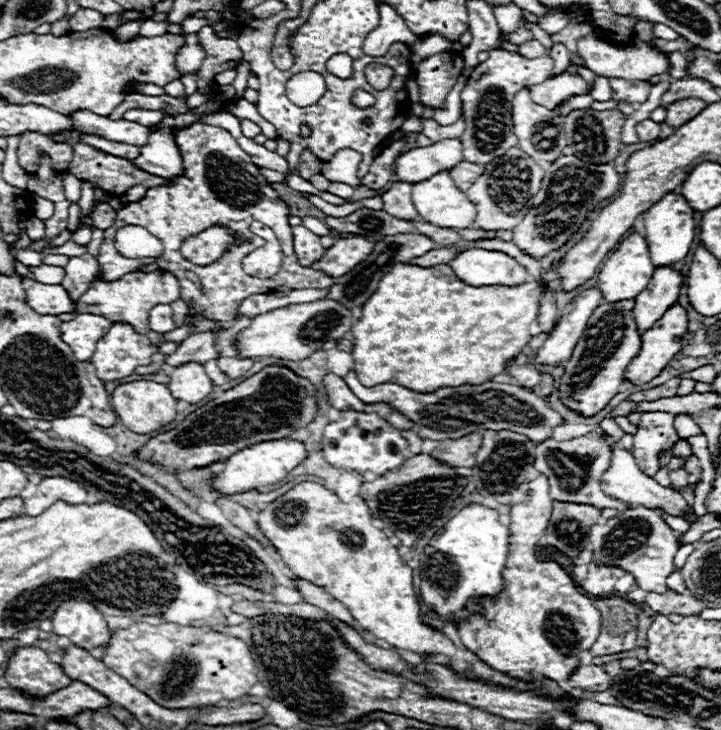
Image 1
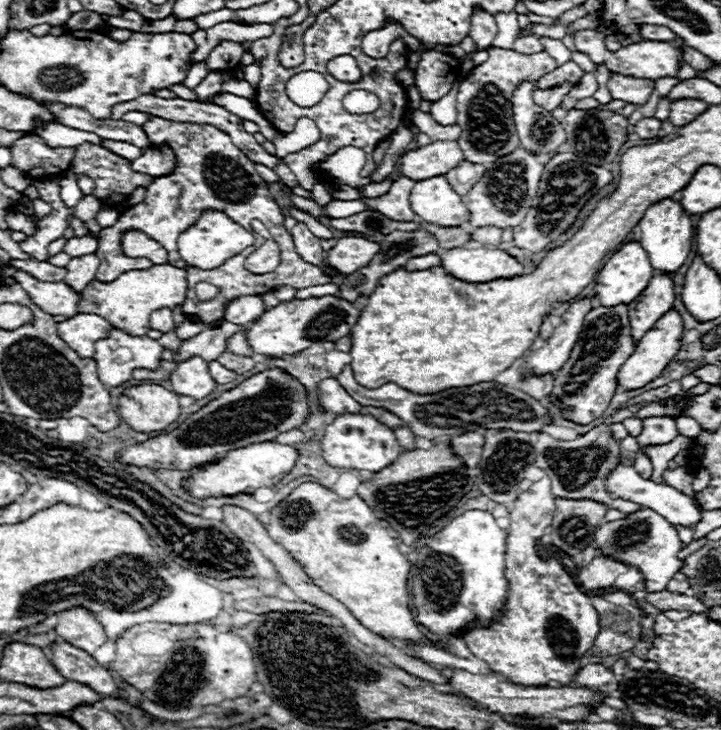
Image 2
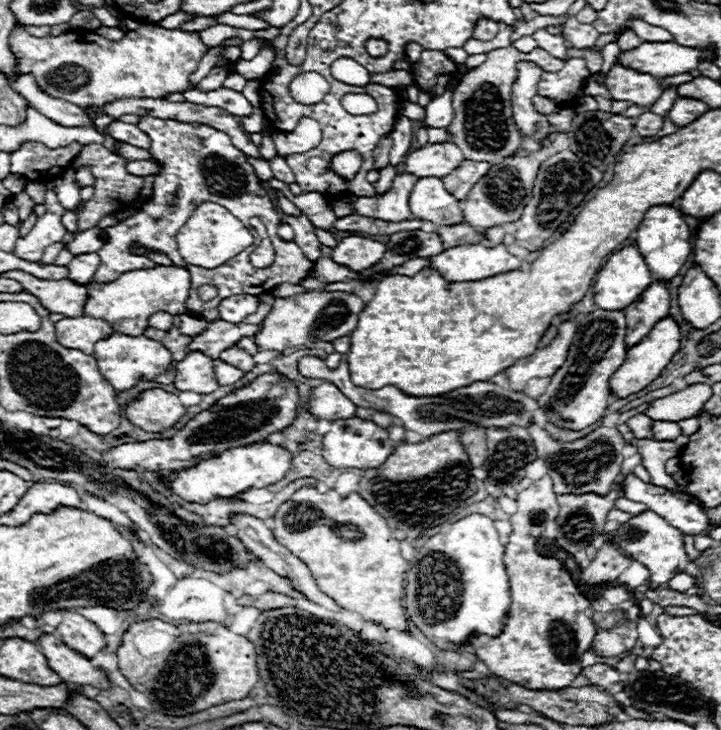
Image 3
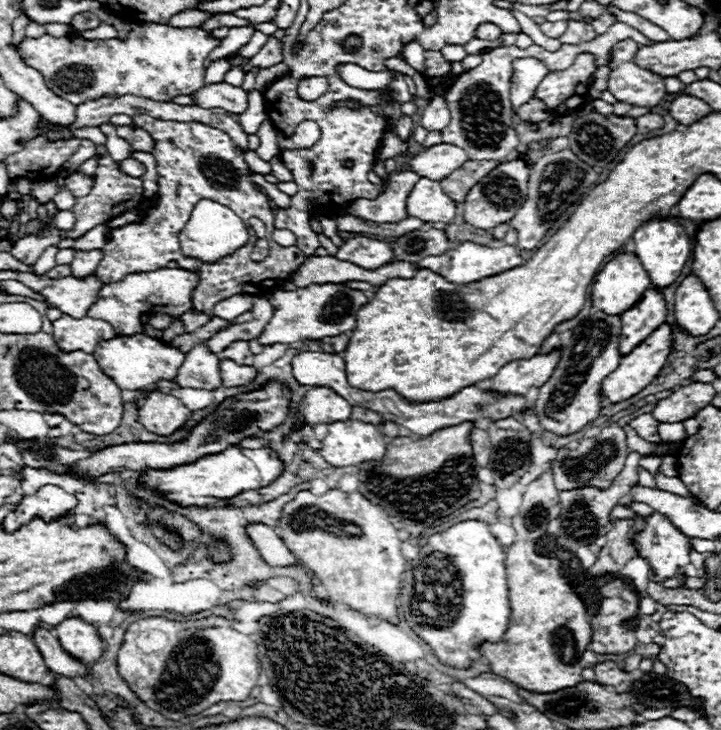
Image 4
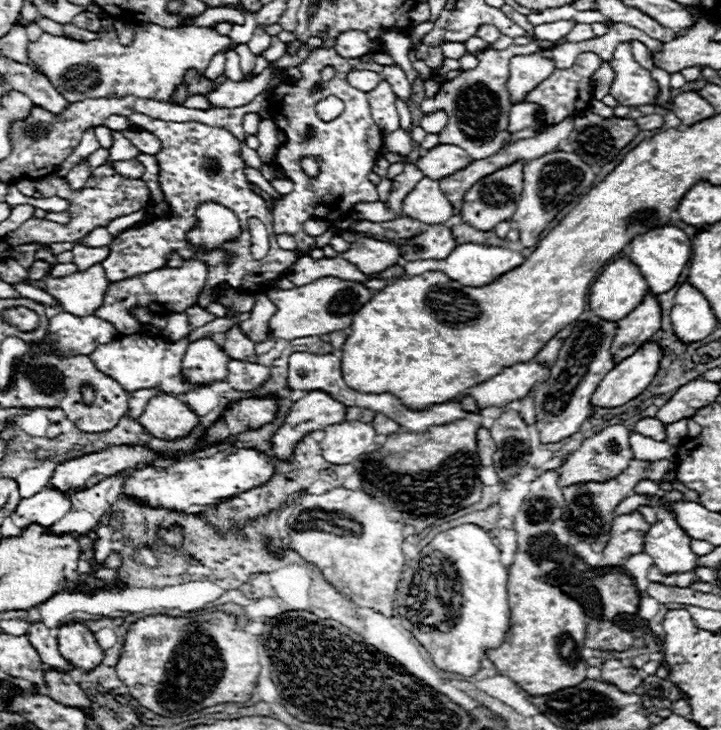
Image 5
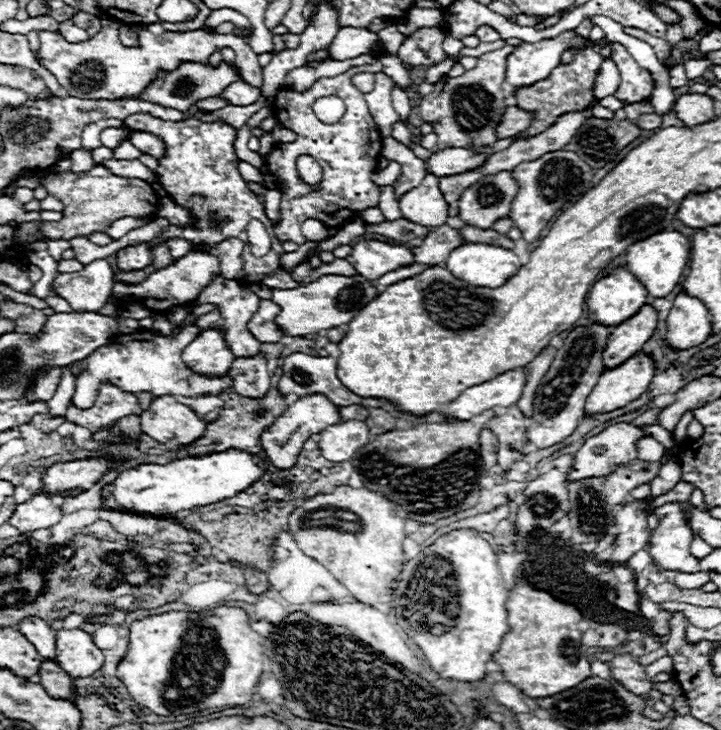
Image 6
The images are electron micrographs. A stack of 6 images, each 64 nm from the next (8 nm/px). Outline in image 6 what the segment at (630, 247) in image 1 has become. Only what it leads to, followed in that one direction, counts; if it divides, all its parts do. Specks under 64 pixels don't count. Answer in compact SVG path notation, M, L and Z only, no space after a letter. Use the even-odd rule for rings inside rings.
M614 268L588 292L588 312L594 324L618 326L632 318L648 300L644 286L626 270Z

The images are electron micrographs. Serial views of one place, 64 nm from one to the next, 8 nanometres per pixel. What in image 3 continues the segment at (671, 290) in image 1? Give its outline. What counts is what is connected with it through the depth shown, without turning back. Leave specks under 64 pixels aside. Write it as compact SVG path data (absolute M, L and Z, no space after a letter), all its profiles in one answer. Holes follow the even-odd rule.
M652 282L644 294L640 294L640 302L634 302L624 310L626 316L626 348L632 348L638 344L658 322L660 318L668 316L670 308L670 294L666 290L666 284Z

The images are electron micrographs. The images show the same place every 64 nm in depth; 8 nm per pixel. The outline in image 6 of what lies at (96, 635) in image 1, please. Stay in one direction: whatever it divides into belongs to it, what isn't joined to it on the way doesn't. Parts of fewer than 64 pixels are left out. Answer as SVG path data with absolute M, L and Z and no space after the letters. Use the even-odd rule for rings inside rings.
M80 628L56 632L56 662L72 678L88 678L104 664L104 654Z

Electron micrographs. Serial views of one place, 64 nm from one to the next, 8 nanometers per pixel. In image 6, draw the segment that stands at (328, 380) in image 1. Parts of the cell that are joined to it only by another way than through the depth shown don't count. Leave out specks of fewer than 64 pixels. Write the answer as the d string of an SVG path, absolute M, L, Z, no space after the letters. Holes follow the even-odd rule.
M310 394L310 396L304 396L304 398L298 398L292 406L288 406L276 420L272 426L268 426L262 436L260 436L260 444L268 456L268 460L280 468L280 470L288 470L296 464L296 458L304 446L304 442L312 436L312 434L318 434L320 430L332 426L340 422L340 416L338 416L338 406L332 404L324 394Z

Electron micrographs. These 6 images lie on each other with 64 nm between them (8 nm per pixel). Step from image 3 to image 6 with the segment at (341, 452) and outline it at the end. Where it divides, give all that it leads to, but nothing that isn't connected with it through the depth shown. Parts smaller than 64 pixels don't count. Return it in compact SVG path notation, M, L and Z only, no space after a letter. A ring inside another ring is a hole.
M348 420L328 426L320 432L320 452L330 462L346 462L370 438L368 426L360 420Z

